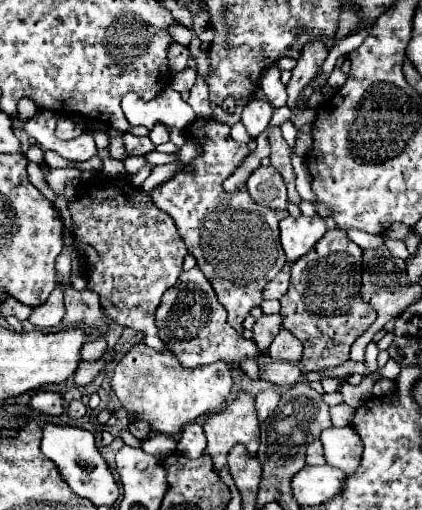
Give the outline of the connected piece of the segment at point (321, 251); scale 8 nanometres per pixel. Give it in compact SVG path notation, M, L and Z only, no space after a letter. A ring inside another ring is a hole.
M332 229L326 231L324 239L320 239L320 243L316 243L316 247L308 255L304 255L304 259L292 263L290 271L292 271L292 283L286 295L280 299L282 303L280 313L284 315L284 329L288 329L294 337L298 337L300 343L304 345L304 357L302 357L304 371L320 371L330 367L332 363L340 363L344 359L342 355L376 319L376 311L360 295L362 249L354 241L350 241L346 231Z

